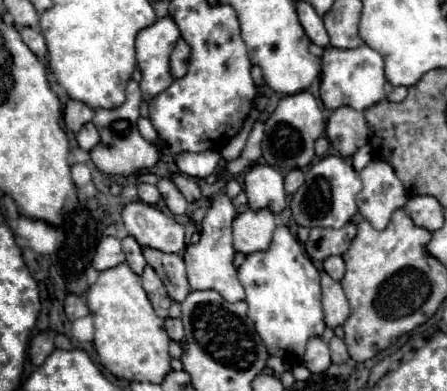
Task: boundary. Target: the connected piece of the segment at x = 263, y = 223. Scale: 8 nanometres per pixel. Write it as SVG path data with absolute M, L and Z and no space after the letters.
M247 209L233 221L233 245L239 253L267 251L271 245L277 219L269 209L251 211Z

